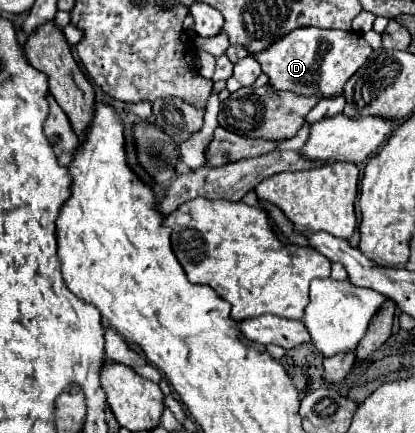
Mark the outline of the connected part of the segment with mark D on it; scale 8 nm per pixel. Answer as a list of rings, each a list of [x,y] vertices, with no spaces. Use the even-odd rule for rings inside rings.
[[[304,27],[292,31],[288,37],[276,41],[276,45],[264,49],[264,53],[256,53],[254,57],[260,61],[262,71],[270,77],[274,89],[292,89],[300,95],[338,95],[342,93],[344,83],[364,65],[364,61],[372,55],[372,47],[366,39],[356,31],[334,31],[334,29],[318,29]]]

